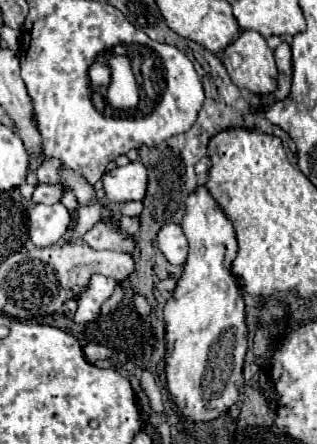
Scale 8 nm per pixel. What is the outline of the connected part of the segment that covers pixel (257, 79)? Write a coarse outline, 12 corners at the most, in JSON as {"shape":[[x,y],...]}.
{"shape":[[253,30],[223,50],[239,88],[277,90],[273,50]]}

